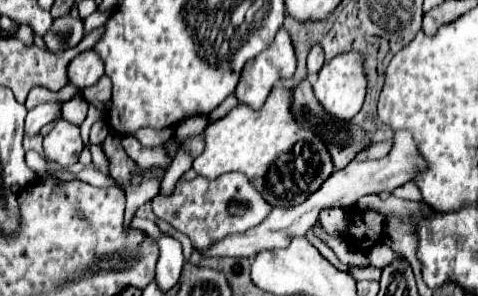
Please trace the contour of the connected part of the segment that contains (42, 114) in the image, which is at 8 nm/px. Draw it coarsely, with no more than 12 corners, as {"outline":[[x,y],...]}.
{"outline":[[59,103],[33,107],[25,119],[25,135],[37,135],[53,121]]}

